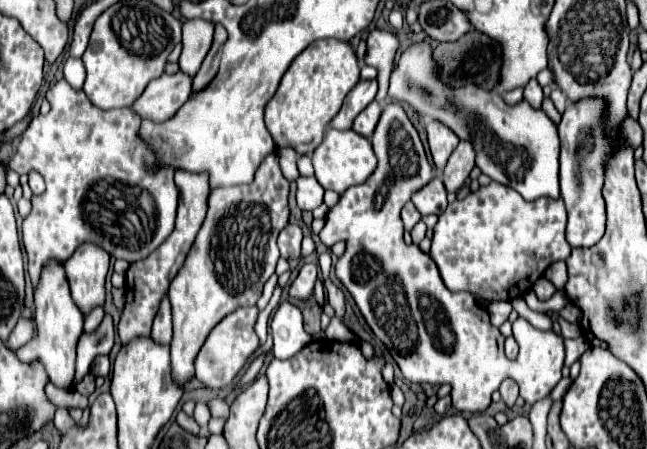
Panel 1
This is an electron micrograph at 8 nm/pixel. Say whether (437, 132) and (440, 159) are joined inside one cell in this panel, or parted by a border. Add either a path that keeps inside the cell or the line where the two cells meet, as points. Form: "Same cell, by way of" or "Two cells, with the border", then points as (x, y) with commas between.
Same cell, by way of (439, 146)

